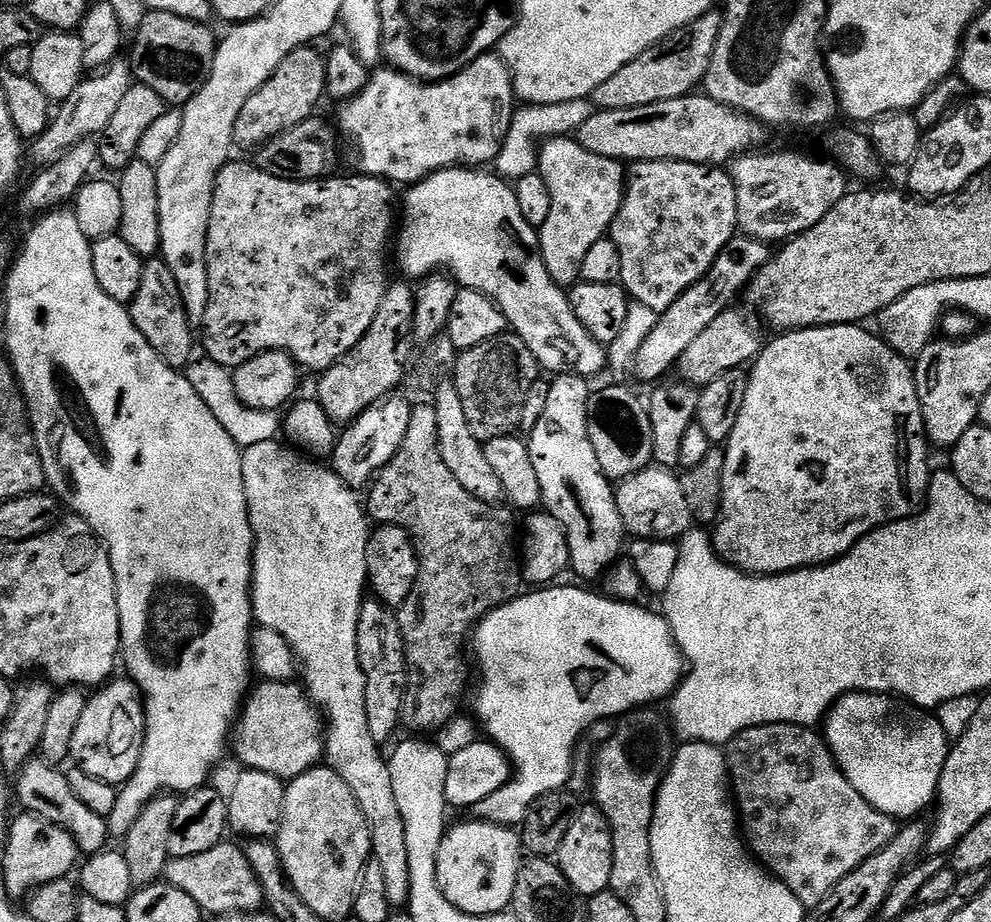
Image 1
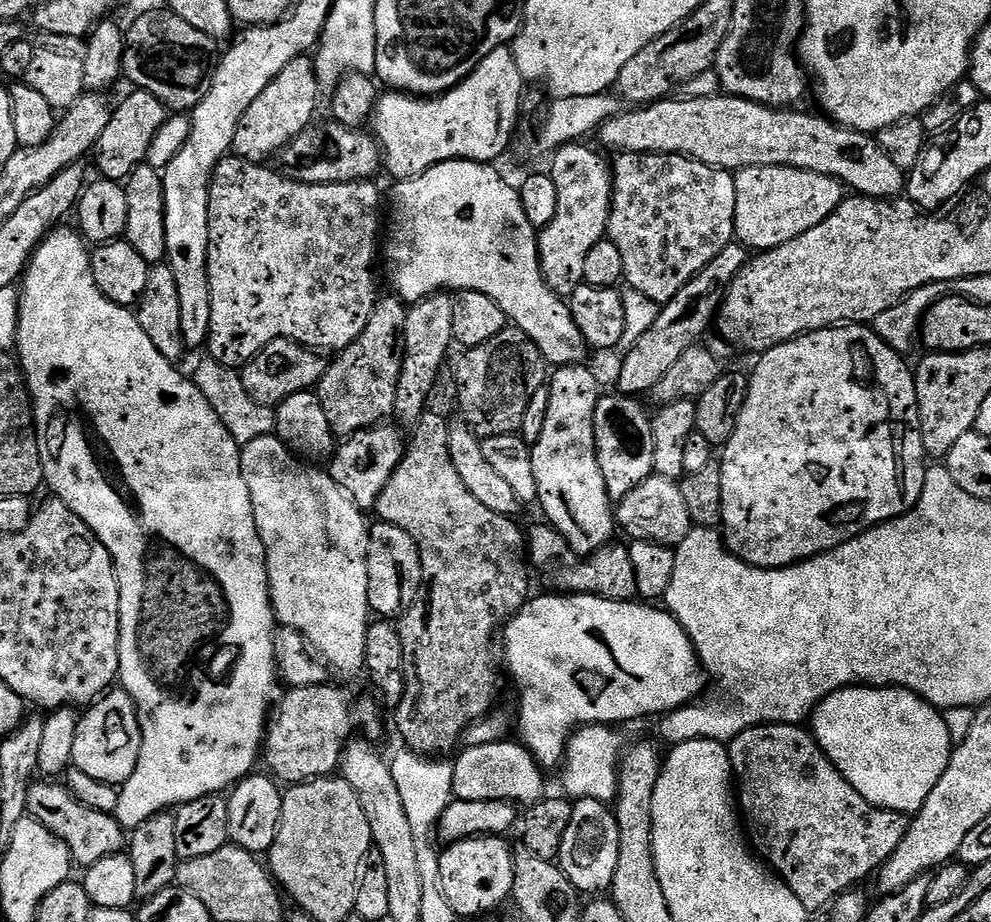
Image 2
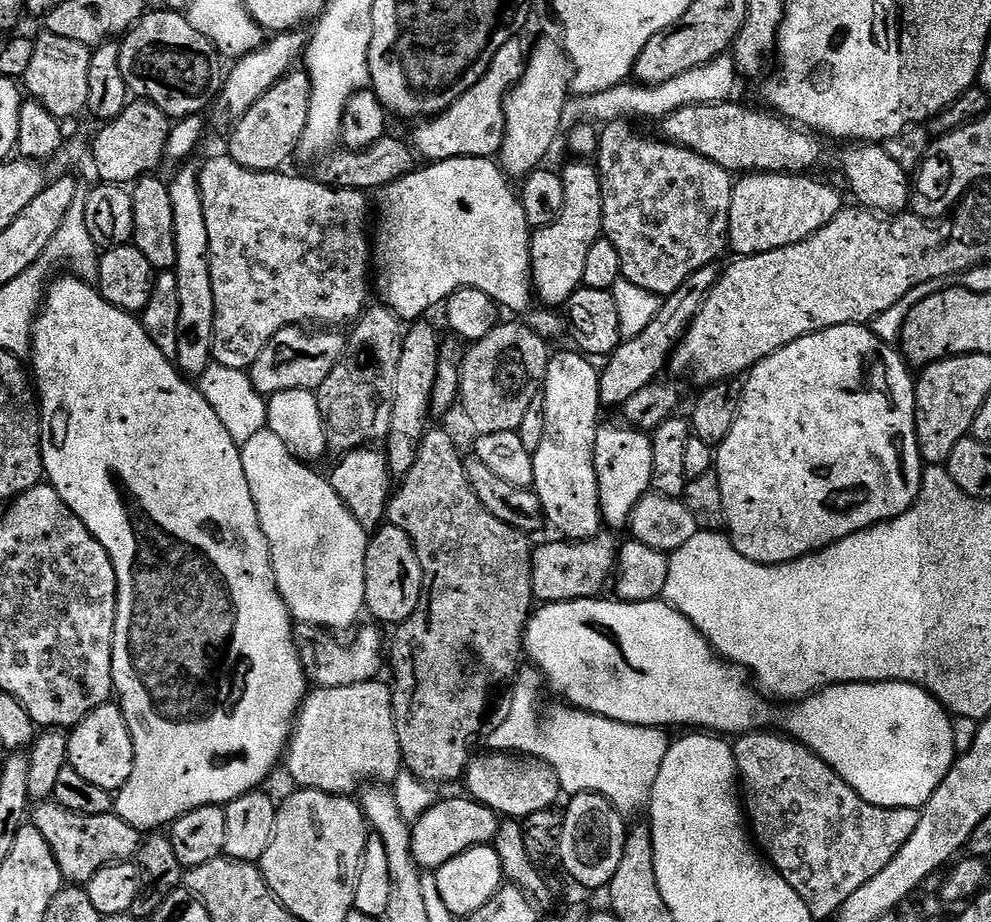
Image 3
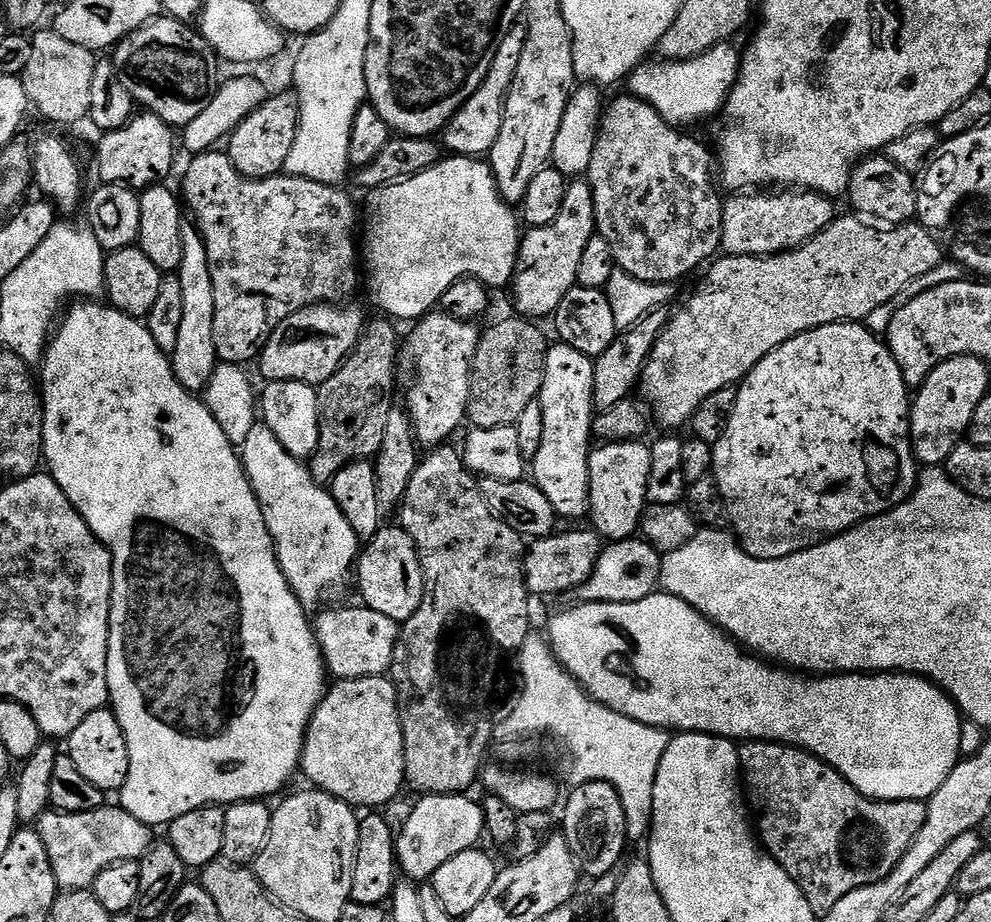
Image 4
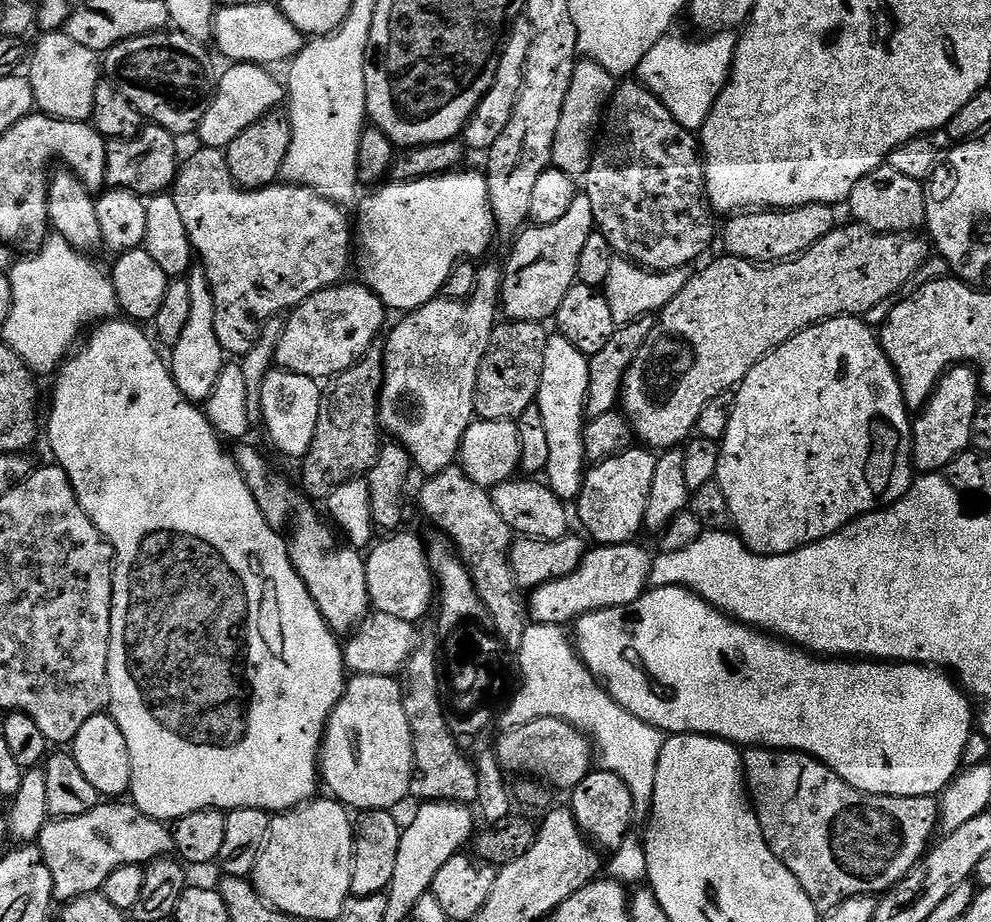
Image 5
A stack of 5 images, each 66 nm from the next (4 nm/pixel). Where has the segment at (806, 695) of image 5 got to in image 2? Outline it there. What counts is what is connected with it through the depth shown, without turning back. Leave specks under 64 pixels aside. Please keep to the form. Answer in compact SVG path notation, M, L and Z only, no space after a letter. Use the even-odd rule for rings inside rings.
M555 594L556 596L540 596L529 599L528 603L503 625L502 628L502 660L506 672L512 675L516 683L516 692L520 695L520 736L519 743L531 752L541 769L549 770L565 759L565 748L568 746L570 734L583 725L620 726L623 720L640 720L643 716L656 716L673 712L691 704L701 695L700 687L706 684L706 676L702 671L700 659L696 657L696 647L690 642L686 630L672 613L660 606L649 606L644 602L629 602L626 600L603 600L597 596L574 596L571 594ZM853 686L840 688L826 697L810 717L810 728L816 741L830 758L830 762L876 808L891 812L915 814L930 798L930 790L938 786L938 778L946 770L954 747L950 731L944 721L944 712L932 707L918 694L905 688L874 688Z

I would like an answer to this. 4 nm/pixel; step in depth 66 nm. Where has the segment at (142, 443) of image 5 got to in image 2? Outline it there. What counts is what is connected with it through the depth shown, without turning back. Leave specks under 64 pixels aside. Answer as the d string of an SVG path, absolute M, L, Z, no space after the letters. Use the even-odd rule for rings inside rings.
M57 227L51 234L45 236L44 241L37 246L36 253L28 261L27 269L22 277L22 283L18 288L20 293L20 309L18 310L18 330L16 331L16 347L14 352L18 357L20 371L24 373L24 381L28 384L28 395L32 398L32 415L36 417L36 437L40 447L40 461L44 467L44 479L47 487L52 487L51 495L55 499L61 500L67 508L74 510L74 514L78 514L78 518L82 518L82 522L86 522L86 526L90 526L90 530L100 539L102 546L106 546L106 550L112 556L112 564L116 568L118 590L120 591L120 641L118 642L120 670L118 673L118 684L136 707L136 721L140 723L140 753L138 754L138 762L134 766L134 774L130 774L128 781L119 789L120 797L118 798L118 806L114 815L121 828L131 830L142 826L142 822L146 822L152 816L158 815L159 812L175 809L181 804L194 802L203 796L227 793L229 789L239 784L245 776L255 769L252 767L255 766L256 760L258 764L262 756L262 745L270 715L270 705L278 696L278 691L276 692L278 671L272 642L272 636L277 630L278 621L272 611L272 599L268 594L268 575L265 570L264 547L260 541L258 526L254 522L254 506L250 502L250 490L246 486L244 475L242 474L242 466L240 465L241 445L237 444L234 437L230 434L230 430L226 430L226 426L222 426L222 418L218 418L218 414L214 414L214 406L210 406L210 402L206 402L202 390L198 390L195 379L188 377L187 380L176 369L179 367L173 361L167 360L162 354L158 354L158 350L154 347L154 342L150 342L150 337L146 335L146 330L142 330L142 326L137 322L135 311L132 308L123 308L114 302L110 302L102 294L102 290L98 290L98 286L94 282L94 274L92 273L92 258L89 245L83 236L77 234L73 229L72 233L70 229L64 227Z

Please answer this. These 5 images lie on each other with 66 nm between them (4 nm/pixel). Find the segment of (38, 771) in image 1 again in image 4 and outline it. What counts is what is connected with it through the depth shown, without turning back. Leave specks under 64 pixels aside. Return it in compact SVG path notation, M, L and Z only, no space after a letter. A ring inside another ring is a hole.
M105 806L93 812L57 812L49 810L35 821L35 831L39 832L42 842L46 846L46 854L50 866L54 870L57 889L78 891L91 889L93 882L102 874L106 866L116 864L119 860L141 860L152 849L154 837L153 829L147 824L138 822L134 814L130 814L125 808L119 806Z

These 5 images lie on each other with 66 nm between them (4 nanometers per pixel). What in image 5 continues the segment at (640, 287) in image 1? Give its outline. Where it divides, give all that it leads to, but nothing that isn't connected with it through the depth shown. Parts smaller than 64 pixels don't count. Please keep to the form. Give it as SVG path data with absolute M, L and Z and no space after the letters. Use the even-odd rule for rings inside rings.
M628 82L617 83L616 90L608 102L606 115L602 121L602 135L595 145L590 170L582 178L582 192L590 198L590 206L594 209L594 218L596 219L596 228L610 242L613 253L617 257L625 260L631 260L634 264L639 264L642 268L647 268L649 272L669 272L675 268L686 268L695 265L695 260L707 250L712 244L712 239L717 239L718 228L712 225L714 213L708 202L706 194L706 178L704 177L704 157L700 147L700 141L697 133L686 130L674 118L670 110L657 98L655 94L643 84L633 82L633 84L624 84Z

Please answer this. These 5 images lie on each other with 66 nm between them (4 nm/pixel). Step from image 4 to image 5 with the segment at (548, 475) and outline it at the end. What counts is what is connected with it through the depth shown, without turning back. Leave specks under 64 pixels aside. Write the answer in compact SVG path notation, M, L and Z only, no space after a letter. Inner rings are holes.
M559 334L549 335L535 407L542 414L542 423L546 425L547 445L550 446L546 483L550 491L565 502L575 501L579 497L586 475L584 425L590 386L588 361L589 357L584 356L582 350L574 346L574 342Z

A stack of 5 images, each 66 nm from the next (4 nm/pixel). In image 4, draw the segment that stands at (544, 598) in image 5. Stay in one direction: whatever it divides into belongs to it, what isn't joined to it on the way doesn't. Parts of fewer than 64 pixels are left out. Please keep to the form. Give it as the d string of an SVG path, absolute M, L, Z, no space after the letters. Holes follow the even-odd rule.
M643 538L617 540L609 543L590 578L578 589L578 596L586 604L629 604L653 595L660 583L661 553L655 552Z

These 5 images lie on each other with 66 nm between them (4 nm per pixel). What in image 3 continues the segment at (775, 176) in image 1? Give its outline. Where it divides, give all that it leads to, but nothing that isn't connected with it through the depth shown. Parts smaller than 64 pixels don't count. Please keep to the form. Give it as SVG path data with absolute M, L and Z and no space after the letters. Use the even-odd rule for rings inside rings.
M758 172L741 175L733 183L728 243L737 257L794 246L822 230L839 214L842 210L839 190L808 176L811 175Z

